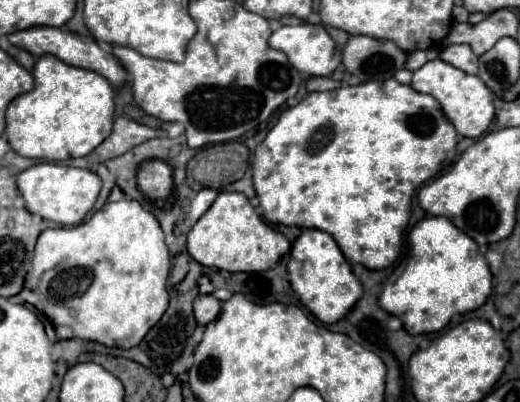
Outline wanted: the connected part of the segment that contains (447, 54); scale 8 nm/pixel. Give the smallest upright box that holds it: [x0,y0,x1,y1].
[440,44,478,74]

